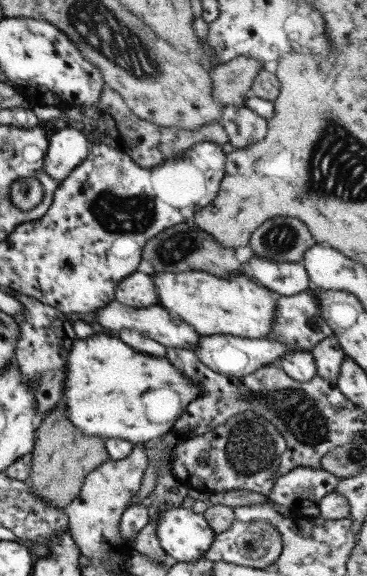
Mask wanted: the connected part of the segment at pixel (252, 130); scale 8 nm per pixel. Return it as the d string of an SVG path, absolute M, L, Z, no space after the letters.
M244 104L225 105L221 112L220 125L225 129L227 140L235 149L245 148L264 138L266 120Z

